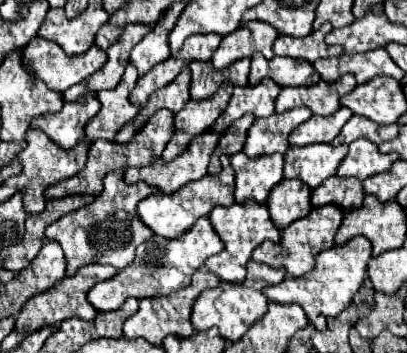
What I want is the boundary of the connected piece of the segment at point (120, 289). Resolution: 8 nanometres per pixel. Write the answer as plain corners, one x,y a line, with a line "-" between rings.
208,216
198,218
190,230
180,234
180,238
160,238
154,234
148,242
144,242
136,248
134,264
124,268
116,278
110,278
110,280
96,284
88,292
88,300
96,310
110,312
110,310
118,310
126,302
126,298
130,298
130,296
142,300
148,296
170,294
174,290
188,286
192,274
204,264
204,260
208,256
222,252
222,250
224,250
224,242
220,240
216,230
212,228

